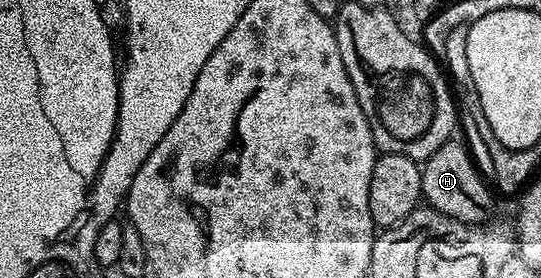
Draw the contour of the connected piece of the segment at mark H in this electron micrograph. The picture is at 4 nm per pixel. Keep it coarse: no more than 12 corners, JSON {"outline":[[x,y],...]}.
{"outline":[[457,139],[422,164],[426,204],[478,224],[491,203]]}

